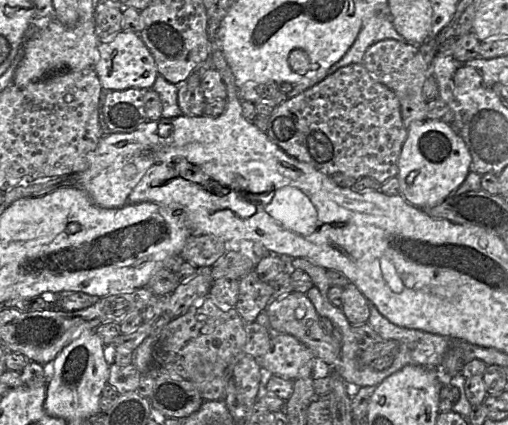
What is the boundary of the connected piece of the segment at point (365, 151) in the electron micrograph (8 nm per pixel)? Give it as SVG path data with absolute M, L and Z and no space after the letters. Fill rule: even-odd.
M350 64L344 66L334 73L325 77L321 82L307 89L296 97L290 98L279 104L276 110L268 119L267 136L287 155L297 159L298 161L310 164L318 171L326 175L334 175L337 173L345 174L353 179L361 179L363 177L374 178L379 184L384 183L388 179L397 176L398 160L402 146L406 140L408 129L405 128L400 110L400 101L396 94L384 84L374 79L366 70L363 64Z

